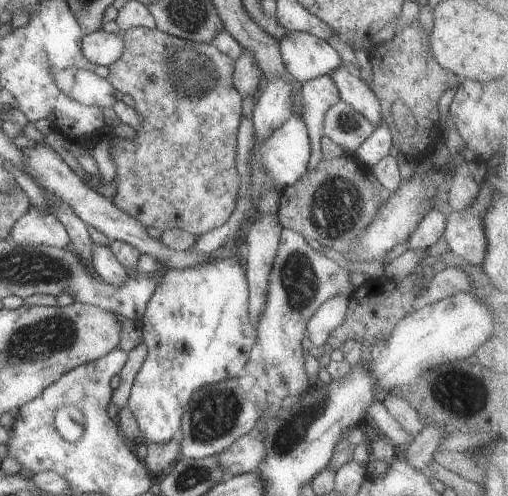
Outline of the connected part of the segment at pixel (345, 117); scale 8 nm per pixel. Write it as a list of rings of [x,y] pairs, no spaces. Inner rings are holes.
[[[339,100],[324,115],[322,135],[327,135],[335,145],[354,152],[376,128],[362,113],[346,101]]]

